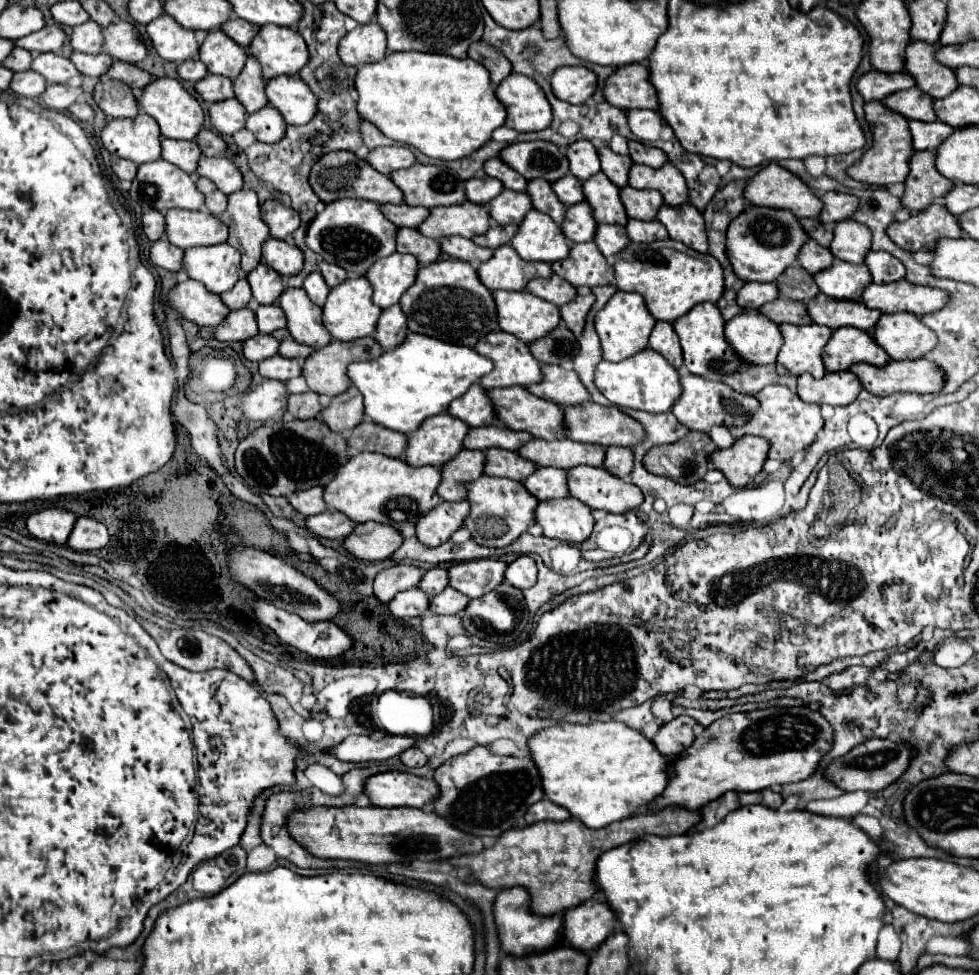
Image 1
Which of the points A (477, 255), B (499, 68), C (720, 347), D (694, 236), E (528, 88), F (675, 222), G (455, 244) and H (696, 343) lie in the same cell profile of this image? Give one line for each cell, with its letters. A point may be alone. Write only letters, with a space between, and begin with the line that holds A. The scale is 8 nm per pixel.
A G
B
C H
D F
E

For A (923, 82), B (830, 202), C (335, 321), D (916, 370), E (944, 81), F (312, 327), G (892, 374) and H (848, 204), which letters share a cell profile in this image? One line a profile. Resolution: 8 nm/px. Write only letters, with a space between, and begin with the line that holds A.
A E
B H
C
D G
F

